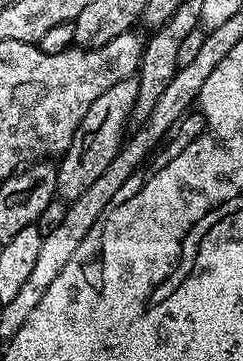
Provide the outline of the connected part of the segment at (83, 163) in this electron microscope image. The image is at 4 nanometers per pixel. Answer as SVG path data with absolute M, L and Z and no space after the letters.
M138 76L122 79L122 83L114 83L110 91L98 95L98 99L90 103L90 111L86 111L82 123L78 123L70 147L58 161L56 191L65 202L82 195L82 191L86 191L86 187L90 187L90 183L94 183L94 179L98 179L98 175L110 167L110 159L114 159L126 140L124 128L129 128L134 99L138 99Z

